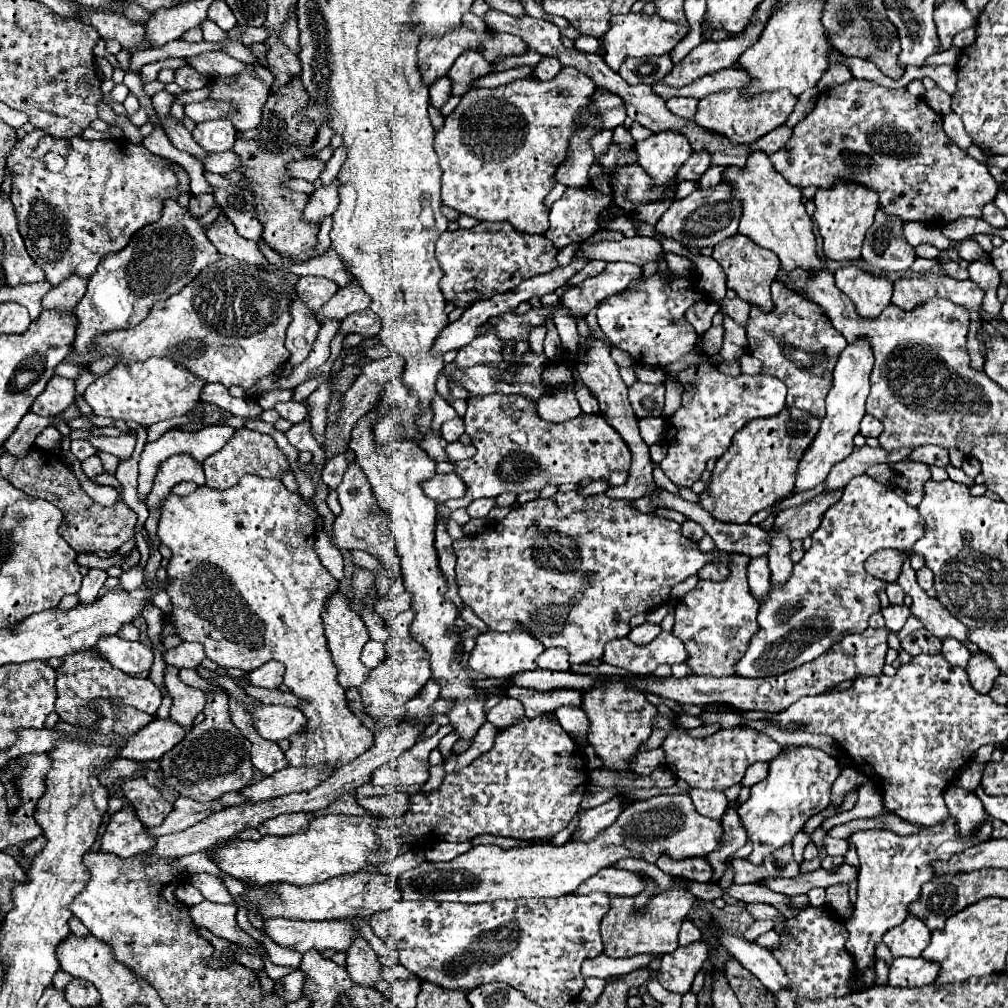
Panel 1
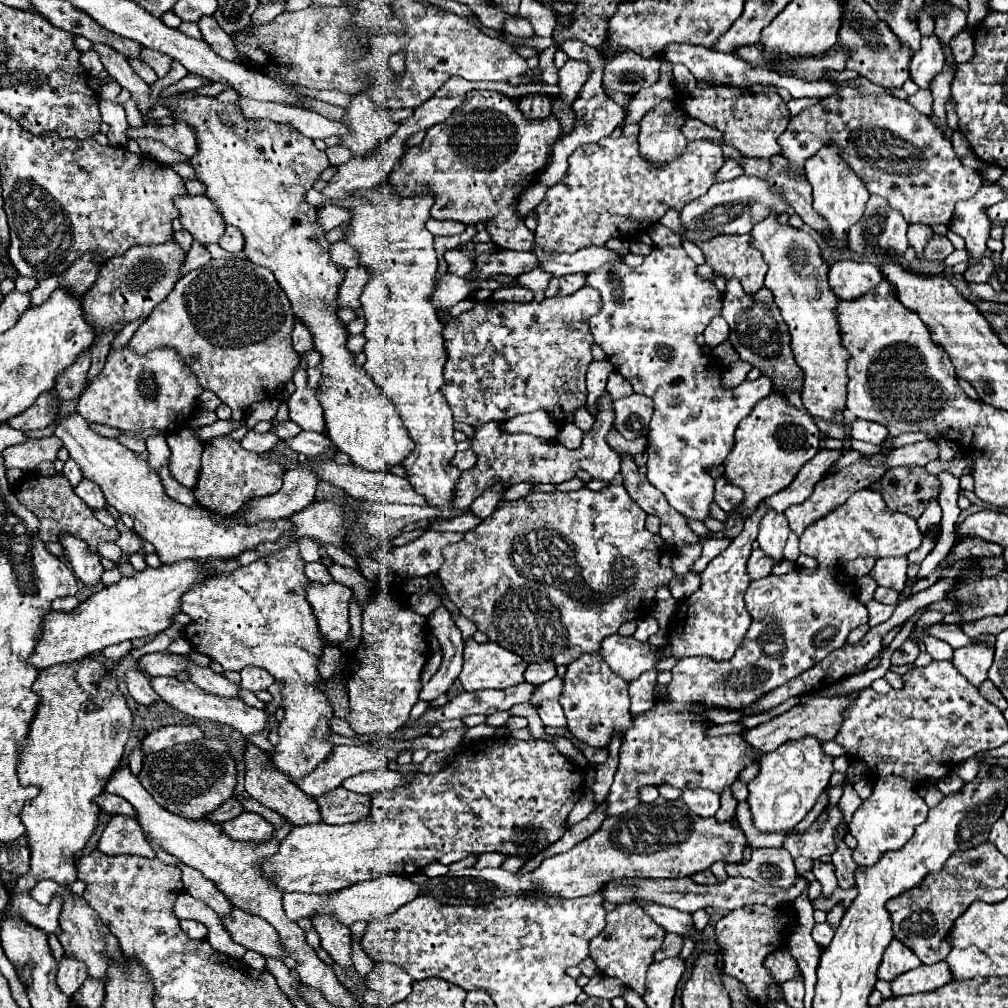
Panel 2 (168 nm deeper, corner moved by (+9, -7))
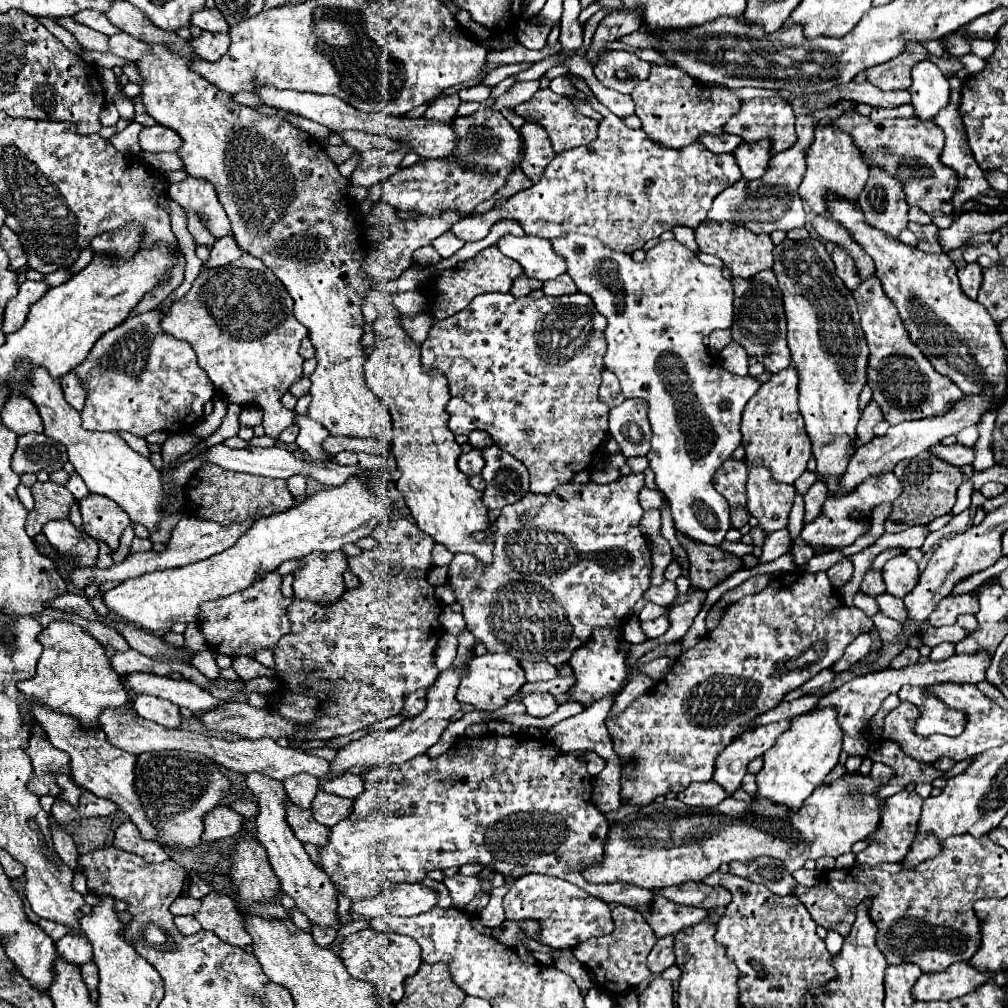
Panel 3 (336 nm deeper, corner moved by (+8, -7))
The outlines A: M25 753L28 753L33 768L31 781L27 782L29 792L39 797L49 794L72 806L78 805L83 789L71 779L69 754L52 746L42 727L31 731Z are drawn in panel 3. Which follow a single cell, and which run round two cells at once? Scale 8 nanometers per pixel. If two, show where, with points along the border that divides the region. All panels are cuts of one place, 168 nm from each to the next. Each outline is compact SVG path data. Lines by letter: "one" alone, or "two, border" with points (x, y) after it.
A: two, border (70, 777), (62, 772), (59, 772), (54, 777), (60, 788), (59, 796)

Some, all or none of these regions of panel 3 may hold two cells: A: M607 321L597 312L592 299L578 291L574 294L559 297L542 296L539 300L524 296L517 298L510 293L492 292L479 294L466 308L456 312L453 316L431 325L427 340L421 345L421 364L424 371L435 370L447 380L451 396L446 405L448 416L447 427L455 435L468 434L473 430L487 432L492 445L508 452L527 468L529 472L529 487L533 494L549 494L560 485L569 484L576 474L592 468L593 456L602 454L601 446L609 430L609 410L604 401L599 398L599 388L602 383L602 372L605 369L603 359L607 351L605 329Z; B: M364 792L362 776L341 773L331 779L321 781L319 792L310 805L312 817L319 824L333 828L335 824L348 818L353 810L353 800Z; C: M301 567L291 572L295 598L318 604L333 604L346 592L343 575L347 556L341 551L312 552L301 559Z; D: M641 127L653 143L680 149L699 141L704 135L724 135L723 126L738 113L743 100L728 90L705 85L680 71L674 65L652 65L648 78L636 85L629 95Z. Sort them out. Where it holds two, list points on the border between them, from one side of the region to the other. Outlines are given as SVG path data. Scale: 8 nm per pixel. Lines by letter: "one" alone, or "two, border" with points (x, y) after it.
A: one
B: two, border (319, 790), (347, 797), (352, 801)
C: one
D: one

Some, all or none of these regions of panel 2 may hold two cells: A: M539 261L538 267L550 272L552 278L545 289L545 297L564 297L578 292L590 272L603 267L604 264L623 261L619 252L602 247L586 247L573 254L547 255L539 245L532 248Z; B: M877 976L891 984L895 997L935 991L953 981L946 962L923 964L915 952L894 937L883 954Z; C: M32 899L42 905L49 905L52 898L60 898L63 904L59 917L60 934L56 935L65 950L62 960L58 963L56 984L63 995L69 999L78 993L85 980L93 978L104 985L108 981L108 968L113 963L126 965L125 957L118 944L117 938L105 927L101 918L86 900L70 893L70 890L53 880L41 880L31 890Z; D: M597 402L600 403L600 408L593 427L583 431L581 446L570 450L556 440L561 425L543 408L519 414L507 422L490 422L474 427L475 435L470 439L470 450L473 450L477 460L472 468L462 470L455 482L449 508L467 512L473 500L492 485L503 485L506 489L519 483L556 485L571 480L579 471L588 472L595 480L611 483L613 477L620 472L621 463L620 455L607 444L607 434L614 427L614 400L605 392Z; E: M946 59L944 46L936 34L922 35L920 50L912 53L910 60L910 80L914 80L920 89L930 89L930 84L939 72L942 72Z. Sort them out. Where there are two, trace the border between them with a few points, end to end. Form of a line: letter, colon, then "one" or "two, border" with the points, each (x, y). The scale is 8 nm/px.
A: two, border (588, 274), (575, 272), (552, 277)
B: two, border (922, 963), (907, 971), (903, 971), (889, 982)
C: two, border (63, 955), (78, 959), (83, 964), (88, 977)
D: two, border (502, 423), (502, 429), (507, 432), (524, 432), (544, 439), (555, 439)
E: one

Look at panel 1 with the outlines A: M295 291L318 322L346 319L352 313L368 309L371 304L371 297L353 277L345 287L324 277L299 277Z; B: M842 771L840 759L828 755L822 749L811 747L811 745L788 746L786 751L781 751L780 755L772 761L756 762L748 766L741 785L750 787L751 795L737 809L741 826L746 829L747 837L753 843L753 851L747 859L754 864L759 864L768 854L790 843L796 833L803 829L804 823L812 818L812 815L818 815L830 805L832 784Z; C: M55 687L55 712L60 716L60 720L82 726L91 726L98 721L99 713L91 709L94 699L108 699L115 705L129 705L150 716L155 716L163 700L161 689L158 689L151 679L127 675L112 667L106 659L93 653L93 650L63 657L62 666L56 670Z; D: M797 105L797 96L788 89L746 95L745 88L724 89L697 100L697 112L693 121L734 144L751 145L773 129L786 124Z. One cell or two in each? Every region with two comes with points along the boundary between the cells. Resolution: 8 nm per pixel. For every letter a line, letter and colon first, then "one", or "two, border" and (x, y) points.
A: two, border (338, 285), (335, 293), (318, 312), (322, 320)
B: two, border (769, 762), (766, 776), (751, 788)
C: one
D: one

